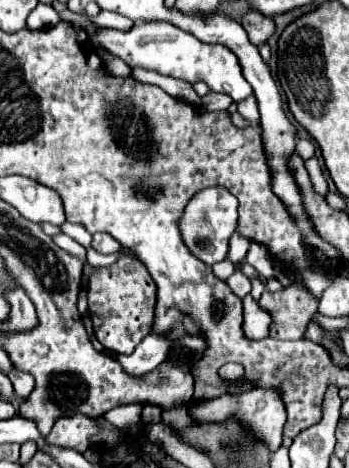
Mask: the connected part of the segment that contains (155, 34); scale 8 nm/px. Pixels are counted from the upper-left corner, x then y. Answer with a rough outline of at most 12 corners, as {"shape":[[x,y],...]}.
{"shape":[[168,23],[92,35],[130,67],[252,95],[240,63]]}

